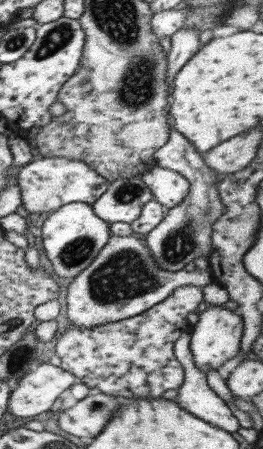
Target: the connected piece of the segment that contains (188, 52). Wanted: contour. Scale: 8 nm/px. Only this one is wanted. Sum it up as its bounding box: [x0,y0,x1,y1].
[167,26,199,92]

